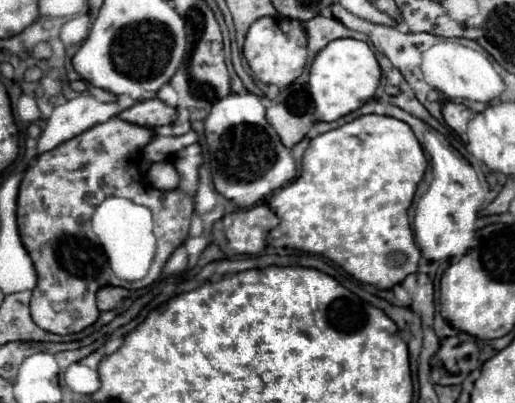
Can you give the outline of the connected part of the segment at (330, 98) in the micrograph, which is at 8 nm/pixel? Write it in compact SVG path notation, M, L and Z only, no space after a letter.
M336 39L330 41L314 59L310 67L310 95L316 105L316 119L318 121L336 121L358 107L362 107L376 91L380 83L380 65L376 55L364 41L356 39Z

